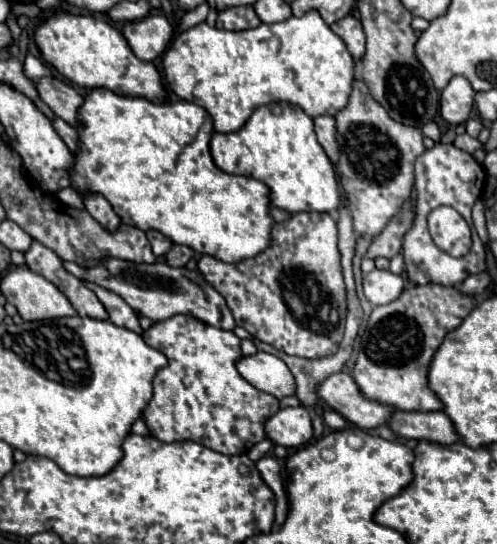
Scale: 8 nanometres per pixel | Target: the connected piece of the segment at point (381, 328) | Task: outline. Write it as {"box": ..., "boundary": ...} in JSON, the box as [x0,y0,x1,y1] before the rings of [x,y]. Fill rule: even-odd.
{"box":[353,283,475,411],"boundary":[[[437,283],[409,287],[399,299],[375,307],[361,337],[361,349],[353,369],[353,379],[363,395],[401,411],[441,411],[443,403],[429,387],[429,363],[445,335],[457,329],[473,307],[475,299],[471,295]]]}

